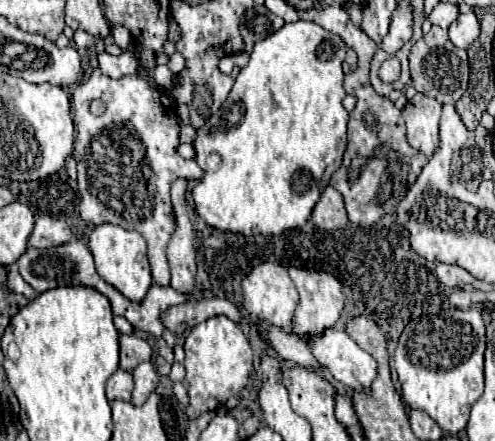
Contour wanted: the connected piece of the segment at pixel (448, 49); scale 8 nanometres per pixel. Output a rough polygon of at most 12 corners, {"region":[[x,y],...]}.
{"region":[[431,27],[409,53],[413,87],[441,105],[469,81],[467,53]]}

